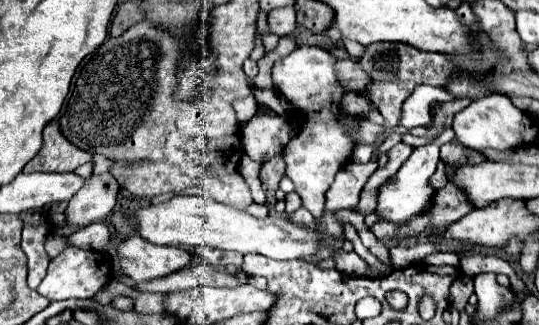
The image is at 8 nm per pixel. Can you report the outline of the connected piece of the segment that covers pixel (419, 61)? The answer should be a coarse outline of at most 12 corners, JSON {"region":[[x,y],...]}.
{"region":[[372,43],[358,59],[374,105],[396,127],[416,85],[444,87],[458,71],[440,53]]}

